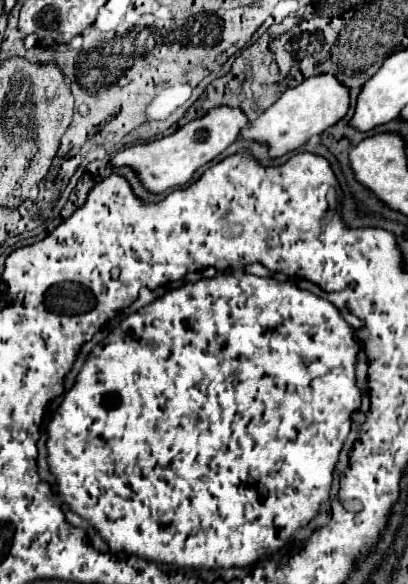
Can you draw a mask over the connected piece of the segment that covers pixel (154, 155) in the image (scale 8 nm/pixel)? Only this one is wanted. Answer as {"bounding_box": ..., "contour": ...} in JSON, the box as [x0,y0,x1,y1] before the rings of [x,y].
{"bounding_box":[111,105,249,193],"contour":[[[217,105],[209,109],[203,117],[193,119],[185,123],[179,131],[173,135],[155,139],[155,141],[145,141],[145,143],[135,143],[121,153],[117,153],[111,159],[111,165],[121,167],[129,165],[137,171],[139,179],[151,193],[163,193],[169,187],[175,185],[185,185],[193,173],[203,167],[205,163],[213,161],[217,155],[221,155],[237,137],[239,133],[249,125],[249,117],[241,107],[229,107],[229,105]]]}

